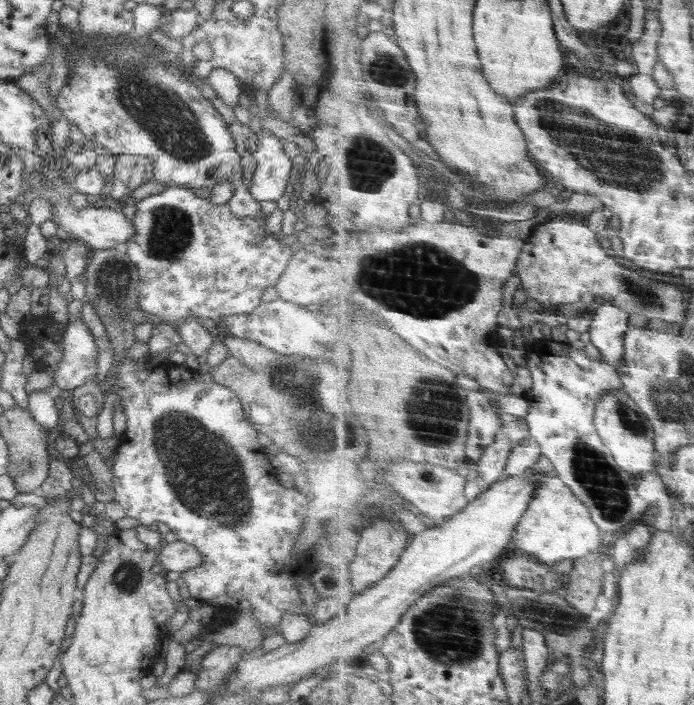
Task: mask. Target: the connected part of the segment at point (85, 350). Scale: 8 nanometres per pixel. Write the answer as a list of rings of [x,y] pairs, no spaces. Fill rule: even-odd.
[[[81,317],[69,322],[61,344],[62,356],[52,379],[62,391],[72,392],[88,380],[94,381],[98,370],[98,348]]]

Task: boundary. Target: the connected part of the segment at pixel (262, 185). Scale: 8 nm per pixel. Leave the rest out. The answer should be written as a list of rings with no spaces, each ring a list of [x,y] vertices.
[[[262,129],[257,136],[258,143],[253,152],[256,170],[249,191],[258,202],[276,202],[284,194],[288,184],[292,172],[292,158],[284,153],[282,141],[270,131]]]

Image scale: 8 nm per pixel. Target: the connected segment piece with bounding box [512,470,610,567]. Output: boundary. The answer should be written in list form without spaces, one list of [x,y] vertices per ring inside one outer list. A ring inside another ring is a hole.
[[[550,470],[538,472],[541,472],[545,485],[537,488],[532,506],[522,517],[517,528],[512,542],[517,548],[516,552],[529,555],[534,560],[551,567],[554,563],[568,558],[577,560],[592,557],[602,546],[610,544],[602,536],[598,524],[592,520],[590,507],[572,492],[572,488],[566,482],[562,482],[556,472]]]

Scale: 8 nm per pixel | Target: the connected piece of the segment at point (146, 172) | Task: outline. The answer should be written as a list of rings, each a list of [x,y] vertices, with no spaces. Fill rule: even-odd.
[[[119,154],[114,157],[112,190],[108,194],[112,204],[153,178],[153,166],[149,158],[129,154]]]

